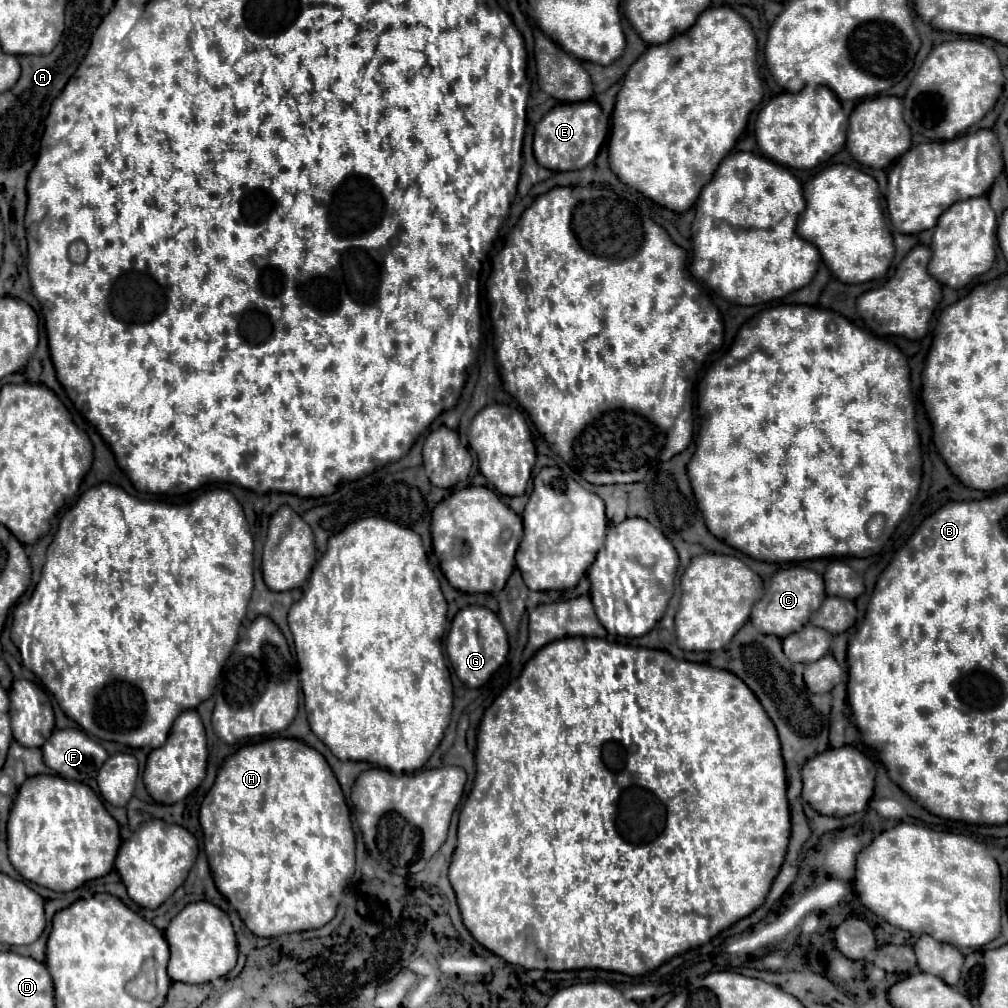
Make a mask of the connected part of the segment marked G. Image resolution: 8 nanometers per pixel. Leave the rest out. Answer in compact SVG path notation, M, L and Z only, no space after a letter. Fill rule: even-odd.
M468 606L452 620L450 632L446 638L446 652L448 660L456 672L456 676L468 686L468 688L480 688L492 675L504 664L508 654L508 636L498 620L498 616L486 607Z

